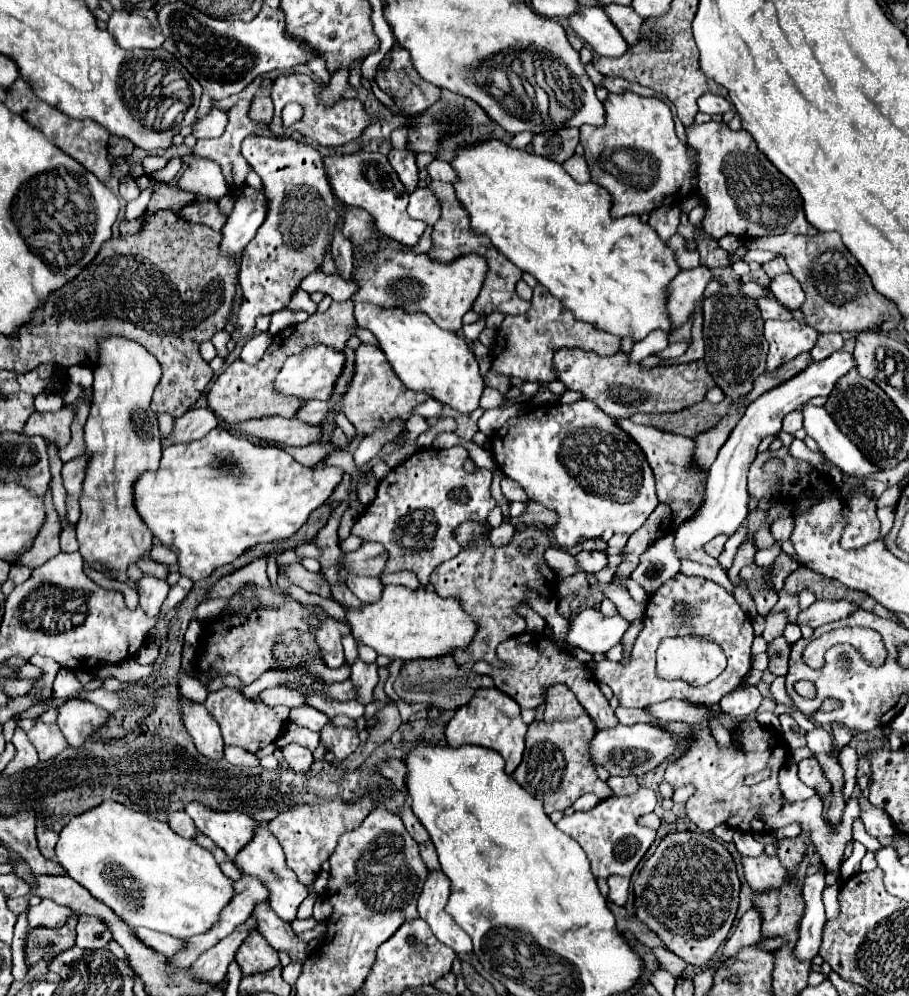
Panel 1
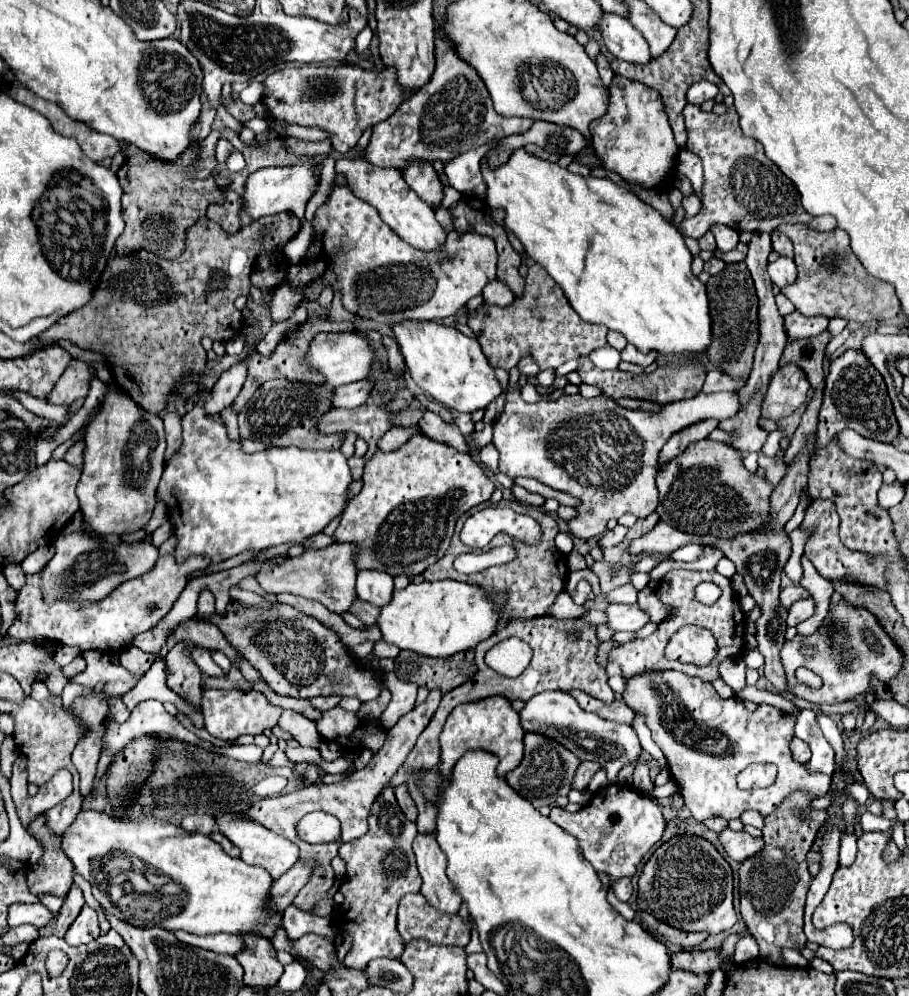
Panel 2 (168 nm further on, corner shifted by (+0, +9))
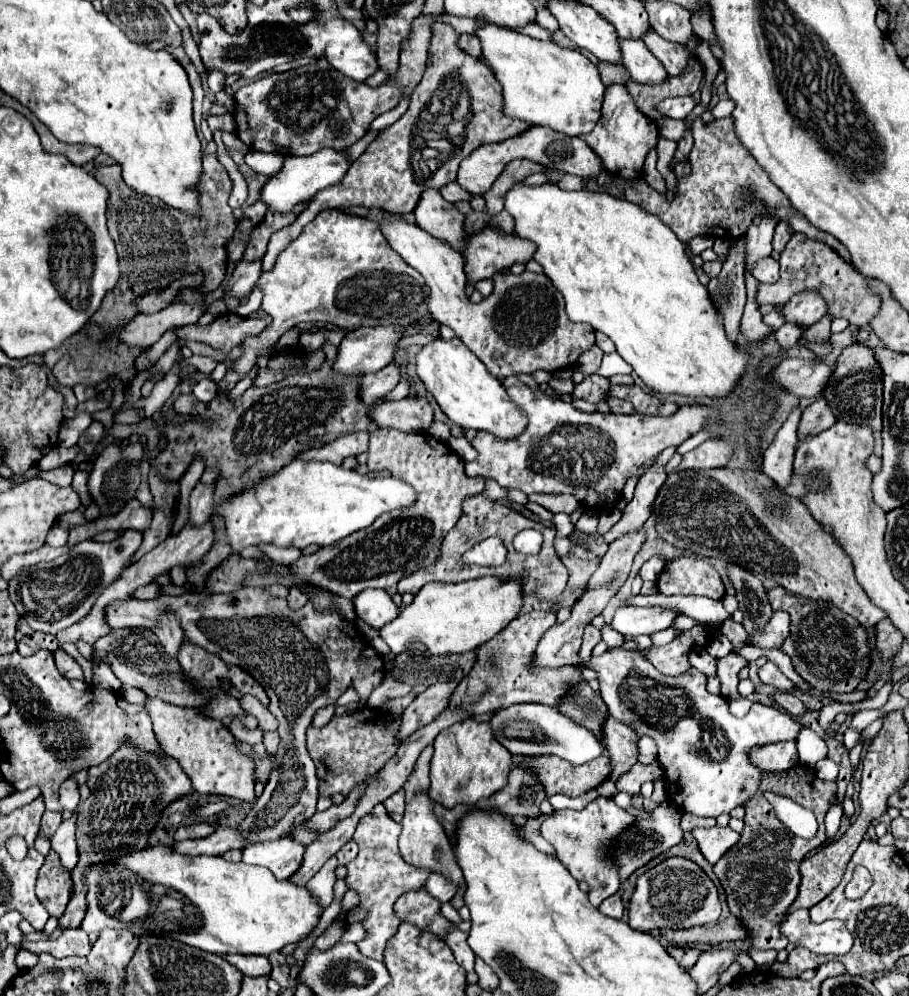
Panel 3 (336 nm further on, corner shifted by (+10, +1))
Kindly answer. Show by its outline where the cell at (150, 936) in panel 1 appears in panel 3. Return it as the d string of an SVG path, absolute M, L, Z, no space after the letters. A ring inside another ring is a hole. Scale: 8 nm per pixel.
M228 954L222 956L228 964L236 966L242 974L246 976L262 976L262 974L270 974L272 966L268 962L266 956L252 956L252 954Z

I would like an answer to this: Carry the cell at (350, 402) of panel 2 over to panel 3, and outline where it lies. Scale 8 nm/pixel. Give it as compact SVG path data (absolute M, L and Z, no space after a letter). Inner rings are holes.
M388 364L386 368L382 368L376 374L366 374L360 380L360 388L358 388L358 396L362 400L362 404L372 406L376 400L384 398L388 392L394 390L394 386L400 382L400 372L398 372L398 364Z

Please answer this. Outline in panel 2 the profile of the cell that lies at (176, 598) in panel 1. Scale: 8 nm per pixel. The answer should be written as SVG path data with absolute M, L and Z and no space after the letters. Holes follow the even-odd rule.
M174 554L158 556L156 568L146 572L144 576L132 578L120 584L112 594L108 594L100 602L54 602L44 604L40 592L40 576L32 574L26 576L24 588L18 592L16 600L16 622L8 630L10 638L20 640L34 640L34 638L48 638L56 640L66 646L80 646L82 650L100 650L106 654L122 652L130 640L146 630L152 630L172 608L178 600L180 592L186 586L186 574L192 570L202 570L210 564L208 556L188 556L182 564L176 562ZM156 604L156 610L148 612L148 606Z

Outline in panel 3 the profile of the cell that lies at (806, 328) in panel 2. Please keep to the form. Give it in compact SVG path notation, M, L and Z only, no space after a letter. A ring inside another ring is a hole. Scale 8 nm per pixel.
M810 292L802 294L802 296L794 296L792 304L784 306L786 322L798 324L804 330L810 328L812 324L816 324L824 316L826 316L826 304L822 304L820 296L814 296Z

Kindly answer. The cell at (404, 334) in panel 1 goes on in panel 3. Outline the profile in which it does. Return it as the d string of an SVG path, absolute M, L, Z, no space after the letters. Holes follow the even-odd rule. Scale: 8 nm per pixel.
M436 338L434 342L422 346L416 354L416 374L434 396L442 412L462 428L486 430L500 438L518 436L526 428L526 414L508 398L502 382L494 378L484 364L480 364L474 352L468 350L458 338Z

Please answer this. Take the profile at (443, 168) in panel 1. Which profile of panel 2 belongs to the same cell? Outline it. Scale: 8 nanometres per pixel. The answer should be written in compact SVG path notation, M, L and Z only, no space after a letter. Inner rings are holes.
M494 139L482 146L482 148L476 148L476 150L470 150L466 154L460 154L456 160L448 162L444 166L446 170L446 178L450 182L452 188L456 188L458 192L466 194L466 196L480 196L484 198L486 196L486 182L482 178L482 172L480 172L480 160L486 152L486 148L498 144L501 139Z

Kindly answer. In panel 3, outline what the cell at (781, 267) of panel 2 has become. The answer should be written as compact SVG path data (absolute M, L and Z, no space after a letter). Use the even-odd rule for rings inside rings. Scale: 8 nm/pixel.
M768 256L766 260L760 260L754 266L754 278L758 282L764 282L764 284L778 282L778 262L772 256Z

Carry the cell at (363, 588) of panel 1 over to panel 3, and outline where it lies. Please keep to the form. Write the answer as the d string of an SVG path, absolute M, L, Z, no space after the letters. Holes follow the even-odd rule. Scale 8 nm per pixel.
M366 588L364 592L352 598L356 616L374 628L382 628L382 624L394 620L398 616L398 606L384 590Z

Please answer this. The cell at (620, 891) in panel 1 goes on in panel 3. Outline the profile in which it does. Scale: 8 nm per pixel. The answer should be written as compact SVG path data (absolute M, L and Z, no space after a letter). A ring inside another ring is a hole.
M620 892L612 894L610 898L606 898L606 900L598 906L598 910L600 910L602 914L610 916L610 918L622 918L624 906L622 906L622 896L620 896Z

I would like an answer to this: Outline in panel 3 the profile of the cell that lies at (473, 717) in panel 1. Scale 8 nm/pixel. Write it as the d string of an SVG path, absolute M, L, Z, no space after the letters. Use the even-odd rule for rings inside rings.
M466 718L442 730L434 740L434 756L430 770L430 800L440 802L446 808L456 804L472 806L480 798L488 798L506 786L512 770L512 754L494 738L490 722L478 722Z

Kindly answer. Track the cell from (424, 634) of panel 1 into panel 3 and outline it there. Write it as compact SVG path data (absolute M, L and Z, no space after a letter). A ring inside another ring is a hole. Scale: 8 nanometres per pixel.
M484 576L460 584L426 584L412 604L402 606L400 614L380 628L380 638L390 646L394 654L406 650L410 640L424 642L432 656L440 654L464 654L498 634L520 610L522 588L518 580L502 580Z

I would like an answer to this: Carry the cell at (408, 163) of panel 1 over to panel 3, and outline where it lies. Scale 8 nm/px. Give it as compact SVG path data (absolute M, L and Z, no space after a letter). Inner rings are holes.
M426 188L414 208L416 224L428 234L446 240L454 250L462 250L464 214L456 212L436 188Z

